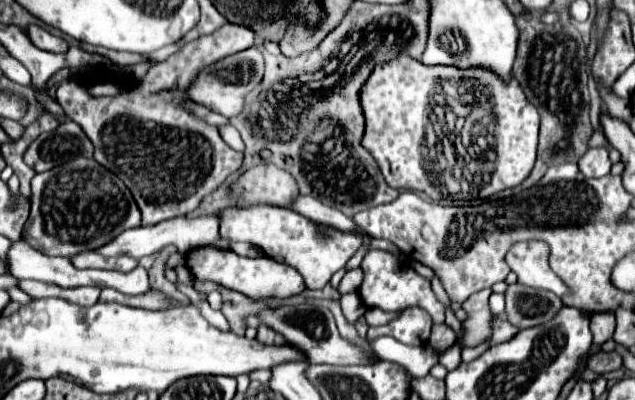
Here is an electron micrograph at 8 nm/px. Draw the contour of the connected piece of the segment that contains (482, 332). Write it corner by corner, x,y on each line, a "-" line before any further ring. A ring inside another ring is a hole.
481,289
461,303
461,309
465,309
467,313
467,319
461,321
465,333
457,339
457,345
461,349
477,347
491,337
495,315
489,309
489,295
491,295
491,289

